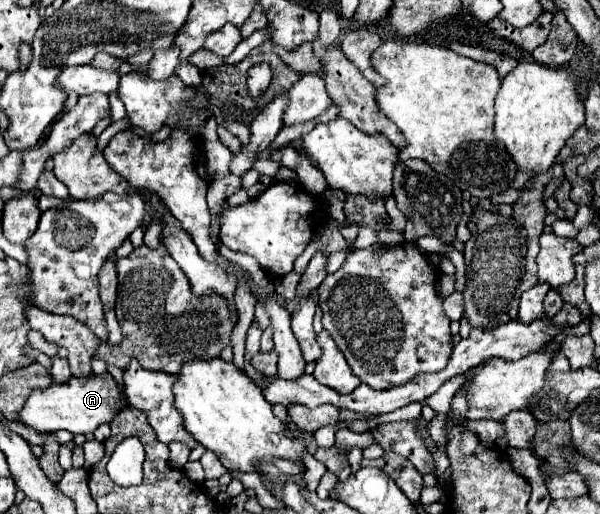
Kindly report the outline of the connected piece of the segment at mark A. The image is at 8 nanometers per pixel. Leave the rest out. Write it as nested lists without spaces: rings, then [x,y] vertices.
[[[110,374],[104,378],[70,378],[66,384],[52,384],[44,390],[32,390],[26,398],[22,410],[18,412],[20,422],[32,426],[34,430],[52,434],[58,430],[68,430],[72,434],[88,434],[102,422],[110,422],[118,412],[118,386]]]

